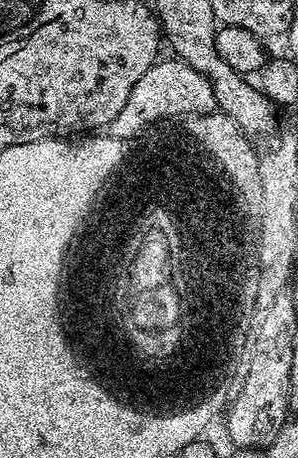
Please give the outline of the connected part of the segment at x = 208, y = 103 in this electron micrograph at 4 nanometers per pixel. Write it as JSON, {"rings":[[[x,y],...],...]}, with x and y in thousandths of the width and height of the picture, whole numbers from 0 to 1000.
{"rings":[[[594,124],[567,127],[513,138],[497,159],[483,159],[483,168],[456,177],[456,194],[443,194],[430,221],[416,221],[416,238],[403,238],[403,247],[389,247],[389,255],[369,269],[366,293],[389,297],[393,303],[436,303],[446,295],[463,295],[480,279],[534,264],[721,249],[732,223],[698,168],[685,168],[685,159],[658,159],[644,142],[614,138]]]}

